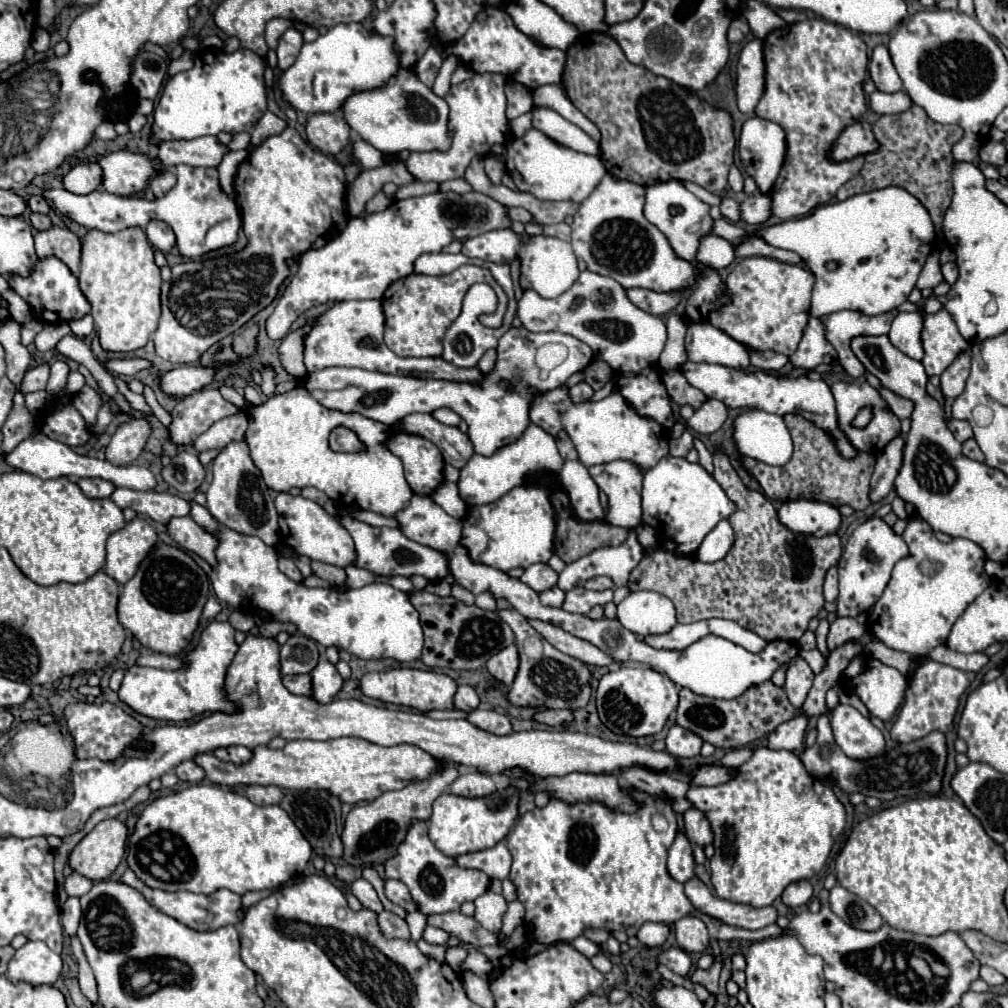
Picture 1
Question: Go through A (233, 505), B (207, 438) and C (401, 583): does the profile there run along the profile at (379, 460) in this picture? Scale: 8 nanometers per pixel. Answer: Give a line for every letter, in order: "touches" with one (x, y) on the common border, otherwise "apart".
A: touches (255, 464)
B: touches (248, 424)
C: apart

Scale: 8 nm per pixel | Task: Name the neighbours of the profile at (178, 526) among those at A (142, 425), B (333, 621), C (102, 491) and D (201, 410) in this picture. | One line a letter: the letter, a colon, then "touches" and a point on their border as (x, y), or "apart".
A: apart
B: touches (209, 533)
C: apart
D: apart

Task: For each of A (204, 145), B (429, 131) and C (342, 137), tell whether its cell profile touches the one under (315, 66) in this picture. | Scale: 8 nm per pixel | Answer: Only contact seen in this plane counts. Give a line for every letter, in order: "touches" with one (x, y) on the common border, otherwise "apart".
A: apart
B: touches (370, 89)
C: touches (325, 111)

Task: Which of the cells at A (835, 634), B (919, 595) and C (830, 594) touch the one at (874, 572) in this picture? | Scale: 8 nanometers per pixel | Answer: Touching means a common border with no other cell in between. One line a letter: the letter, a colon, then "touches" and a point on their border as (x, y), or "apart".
A: touches (851, 616)
B: touches (891, 571)
C: touches (838, 582)

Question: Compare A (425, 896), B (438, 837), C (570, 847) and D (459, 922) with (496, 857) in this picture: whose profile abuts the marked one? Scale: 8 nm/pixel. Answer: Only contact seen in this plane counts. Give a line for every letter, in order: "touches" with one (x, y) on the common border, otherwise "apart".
A: touches (472, 868)
B: touches (480, 849)
C: touches (511, 857)
D: apart

